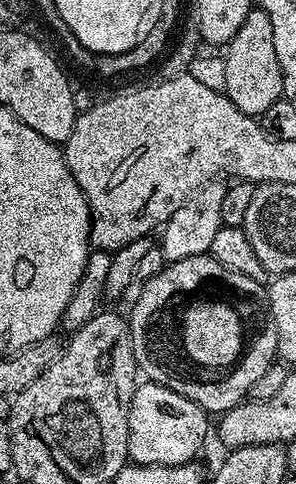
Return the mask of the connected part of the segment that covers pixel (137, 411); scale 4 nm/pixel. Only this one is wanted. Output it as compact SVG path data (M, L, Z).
M140 383L133 394L131 409L127 411L127 455L130 463L145 466L181 466L192 463L207 440L207 420L208 413L189 398L160 384Z

